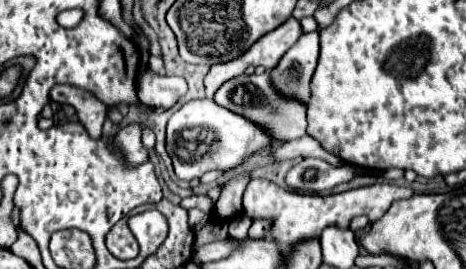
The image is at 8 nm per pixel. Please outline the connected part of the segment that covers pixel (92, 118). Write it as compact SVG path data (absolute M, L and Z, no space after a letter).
M54 85L50 91L50 99L56 103L68 103L76 111L80 123L88 131L92 139L102 137L102 123L106 119L106 105L98 101L94 95L80 91L70 85Z

